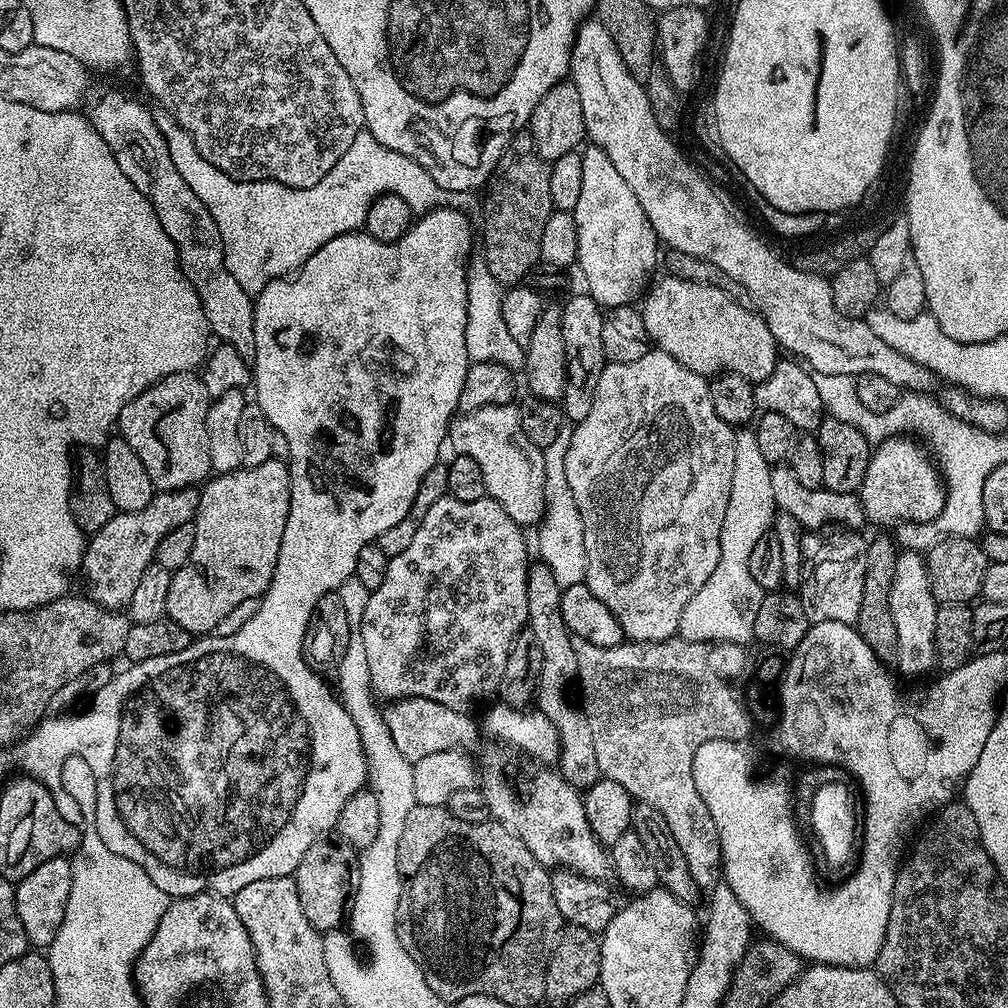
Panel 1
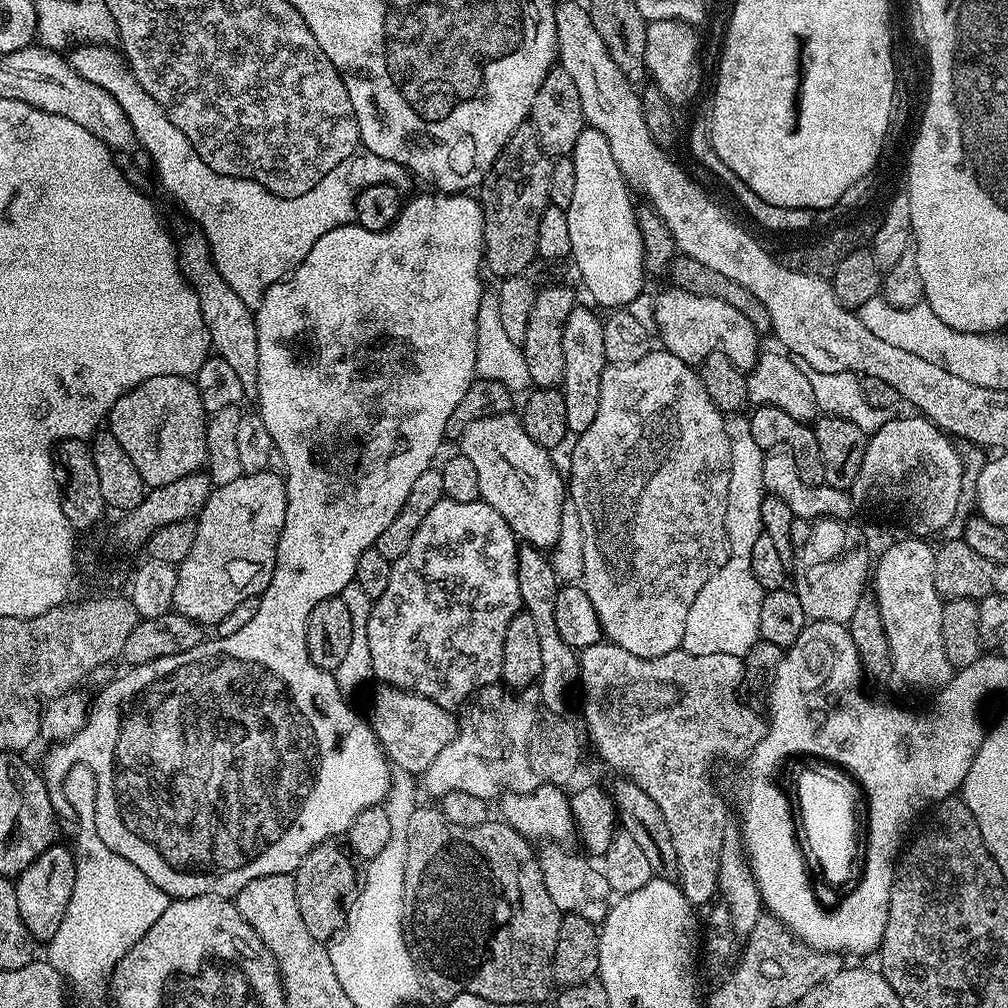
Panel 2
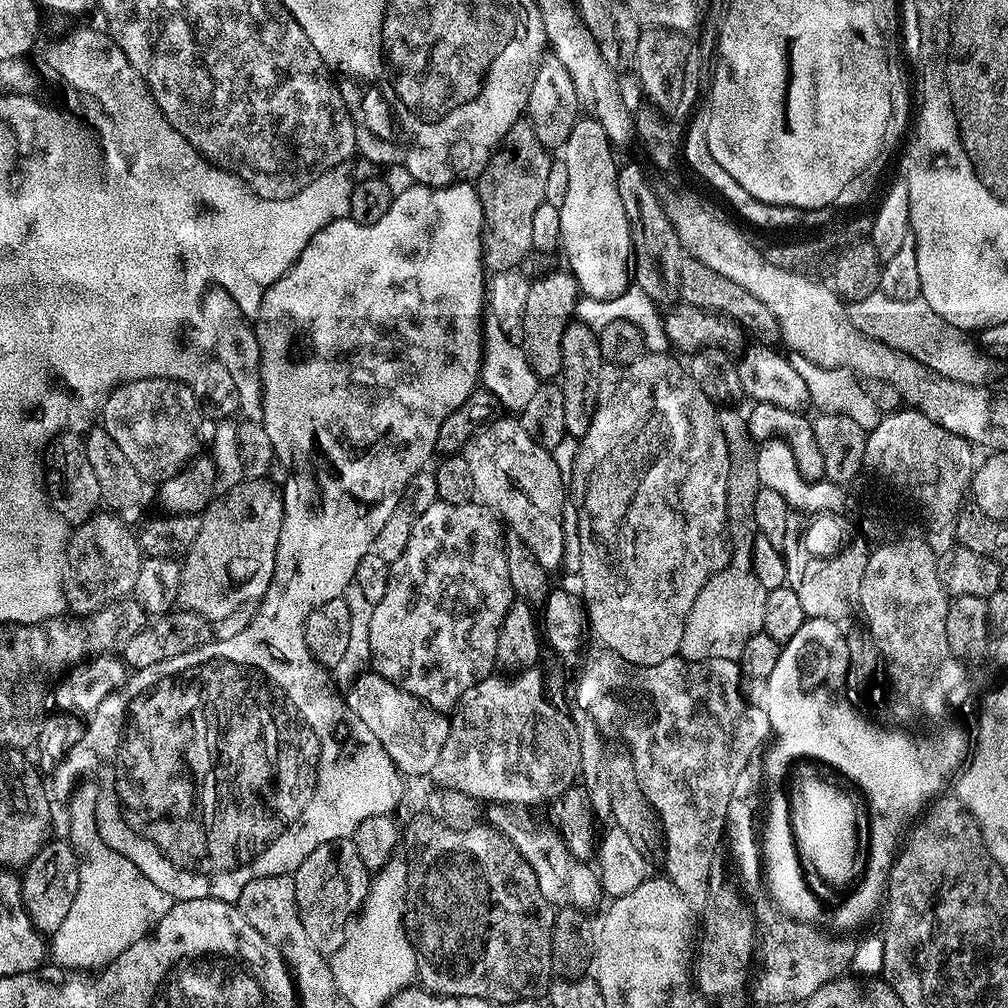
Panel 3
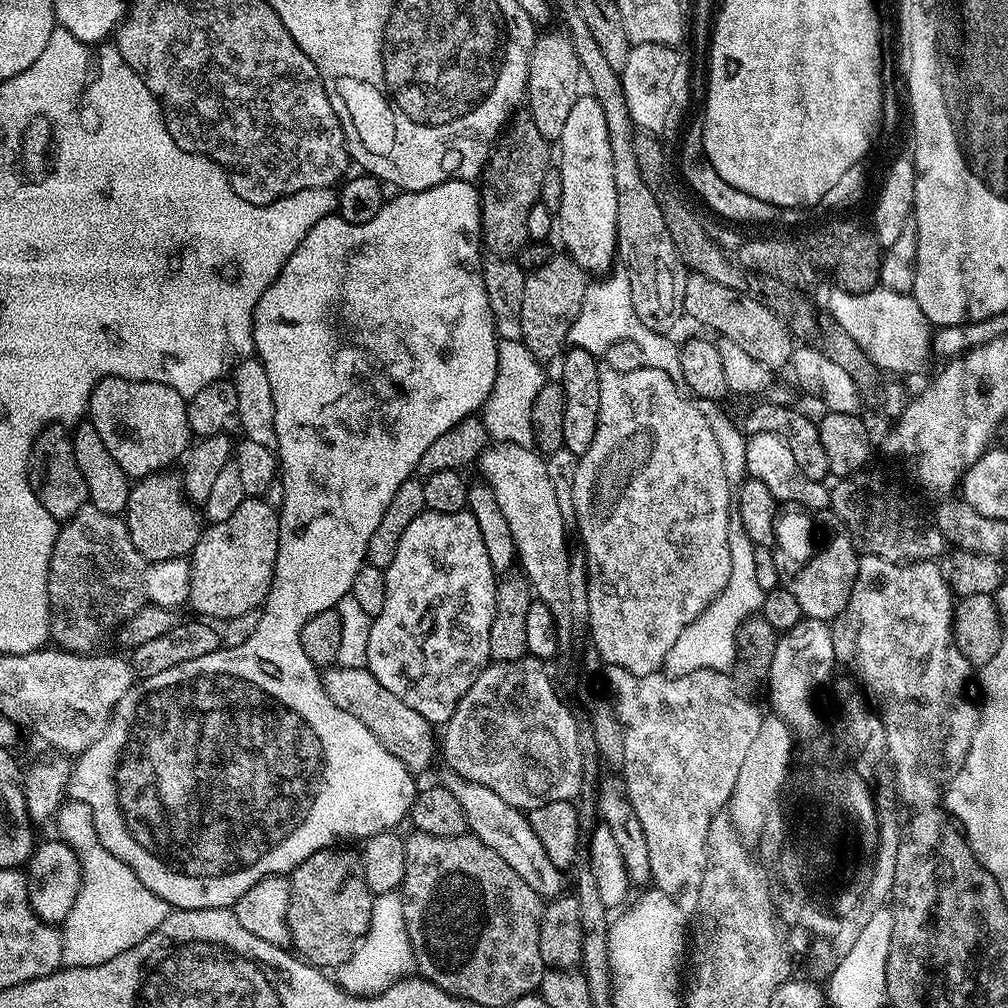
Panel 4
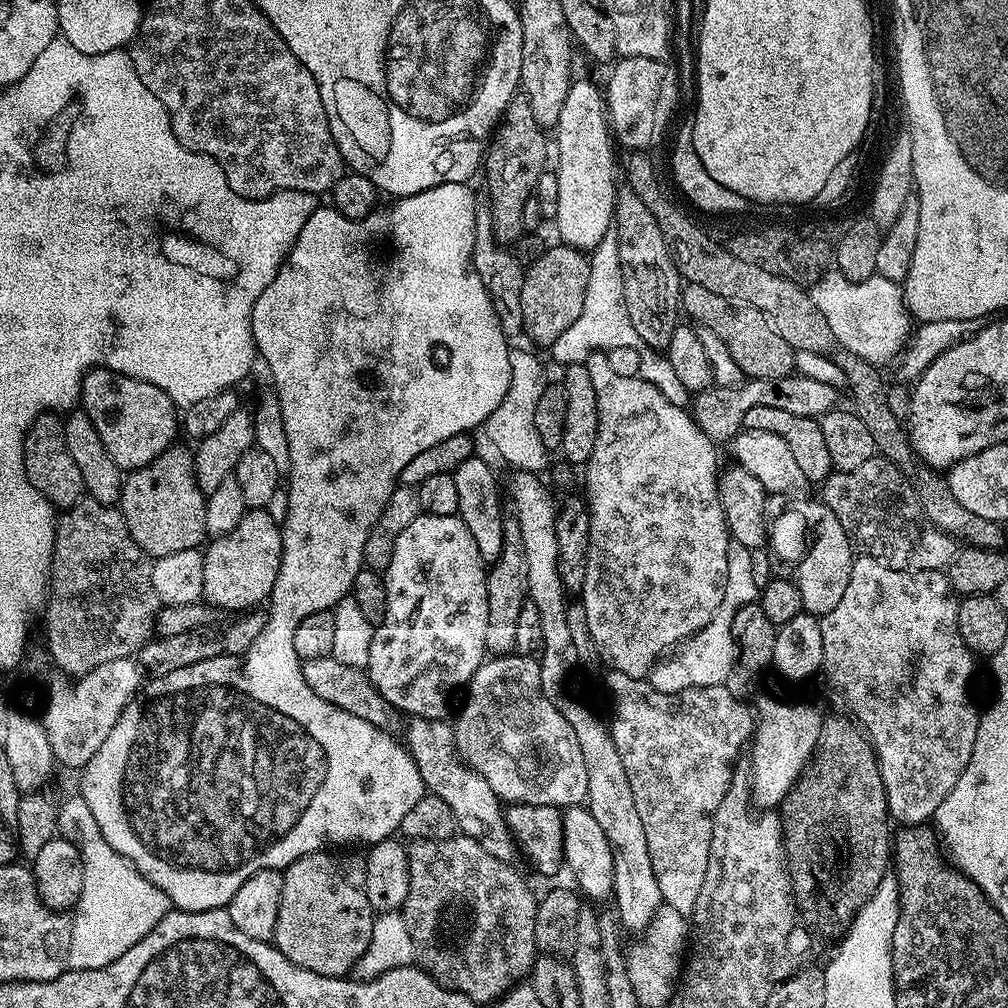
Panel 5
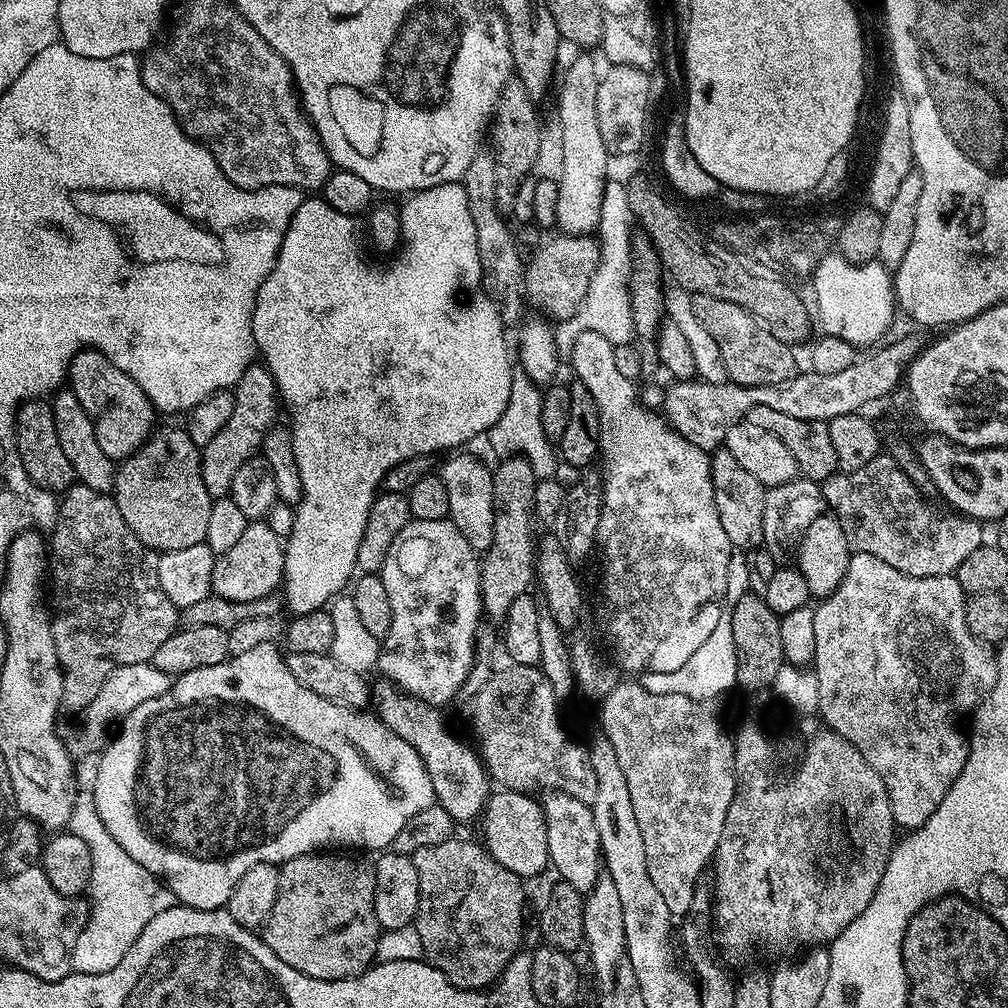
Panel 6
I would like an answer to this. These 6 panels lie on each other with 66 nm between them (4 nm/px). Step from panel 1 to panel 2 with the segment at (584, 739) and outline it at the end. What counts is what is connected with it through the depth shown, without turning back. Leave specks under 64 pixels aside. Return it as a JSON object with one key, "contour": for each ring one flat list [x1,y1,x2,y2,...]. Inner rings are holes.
{"contour":[[525,547,522,562,517,563,518,590,523,611,534,618,534,627,538,634,538,642,542,649,542,674,538,681,538,695,544,704,554,713,563,713,564,695,571,684,577,683,580,674,580,658,577,649,571,648,562,640,555,621,555,603,561,590,561,581,556,578,549,557,539,548]]}

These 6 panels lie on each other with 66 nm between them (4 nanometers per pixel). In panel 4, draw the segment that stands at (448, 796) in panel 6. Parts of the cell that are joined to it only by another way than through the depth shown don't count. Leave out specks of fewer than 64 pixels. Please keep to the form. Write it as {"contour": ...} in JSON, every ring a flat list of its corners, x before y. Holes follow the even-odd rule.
{"contour":[[444,770,438,784,439,787,450,790,450,794,454,794,454,798,458,798,458,806,462,806,462,814,466,814,468,832,477,836,486,846,490,846,499,856,506,858,506,864,514,870,514,874,518,874,518,878,522,878,522,882,526,882,526,886,530,886,530,890,534,890,541,898,555,898,565,891,565,873,556,868,554,862,550,862,542,842,538,842,538,834,534,834,527,815,521,809,510,806,510,802,502,802,502,798,498,798,498,794,494,794,494,790,490,790,478,782,470,782,451,770]]}

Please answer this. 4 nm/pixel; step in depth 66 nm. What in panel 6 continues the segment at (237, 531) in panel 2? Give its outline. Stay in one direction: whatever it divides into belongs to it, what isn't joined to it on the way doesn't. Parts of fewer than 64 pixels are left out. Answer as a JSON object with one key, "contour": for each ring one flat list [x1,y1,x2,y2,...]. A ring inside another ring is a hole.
{"contour":[[266,522,248,523,246,530,242,530,242,538,238,538,230,550,217,555,212,575,213,593,230,598,230,602,254,602,273,595,284,579,285,547,285,541,274,534]]}

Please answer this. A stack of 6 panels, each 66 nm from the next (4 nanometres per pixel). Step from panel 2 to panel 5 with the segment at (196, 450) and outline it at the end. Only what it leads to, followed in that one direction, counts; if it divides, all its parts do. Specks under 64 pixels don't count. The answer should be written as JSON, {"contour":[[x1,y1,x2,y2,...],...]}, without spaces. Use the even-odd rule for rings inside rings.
{"contour":[[106,367,90,368,80,387,82,411,94,422,106,454,121,470,141,468,177,443,178,405,158,386]]}

